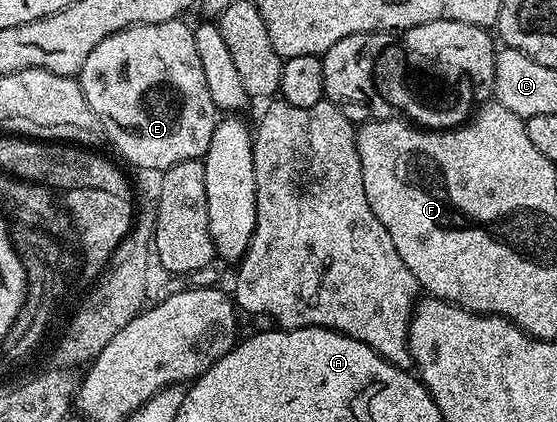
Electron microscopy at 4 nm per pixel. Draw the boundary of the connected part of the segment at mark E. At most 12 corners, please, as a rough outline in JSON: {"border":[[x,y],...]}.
{"border":[[182,19],[109,34],[77,77],[115,148],[162,170],[217,109]]}

